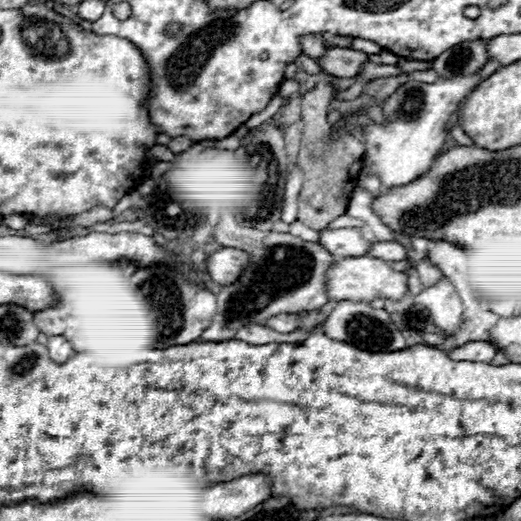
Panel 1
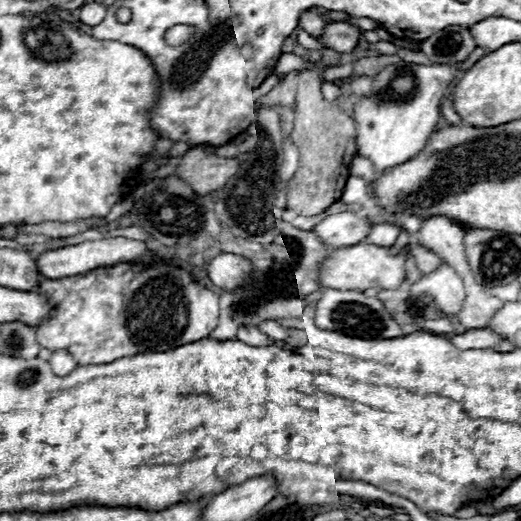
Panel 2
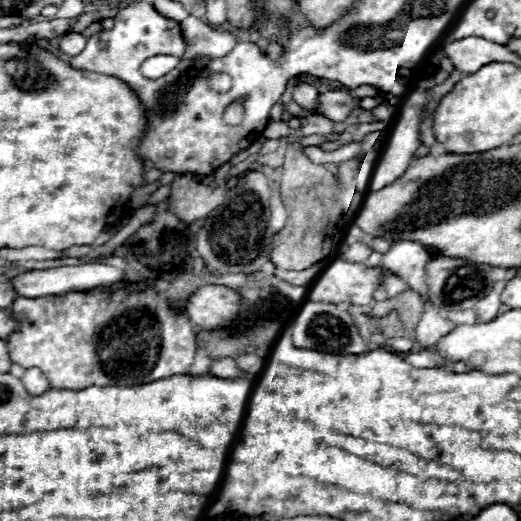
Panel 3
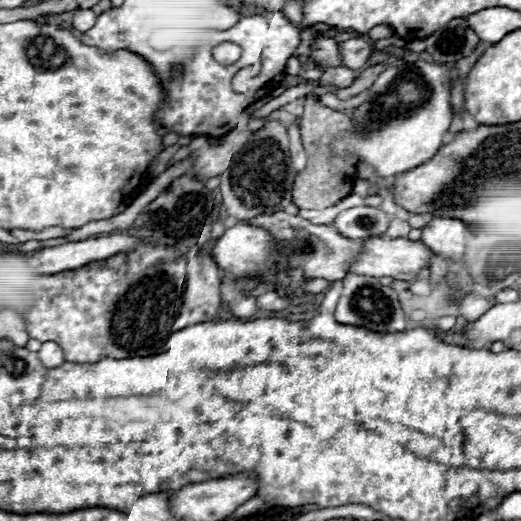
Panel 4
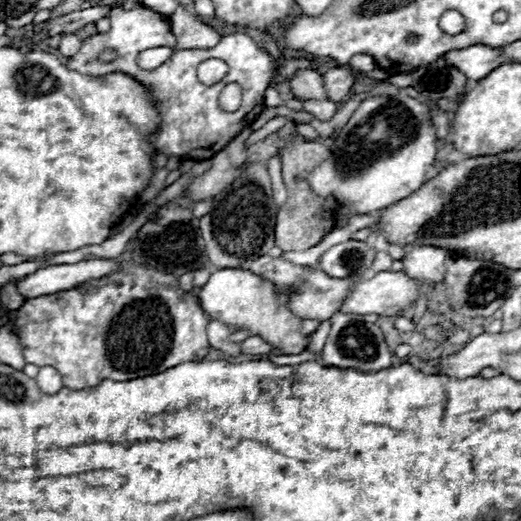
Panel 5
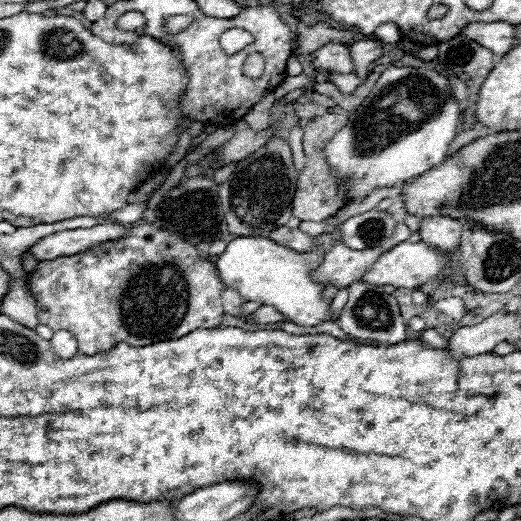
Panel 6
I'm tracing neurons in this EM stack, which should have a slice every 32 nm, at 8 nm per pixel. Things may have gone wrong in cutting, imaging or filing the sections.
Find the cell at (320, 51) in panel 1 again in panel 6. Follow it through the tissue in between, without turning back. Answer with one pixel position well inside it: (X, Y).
(336, 59)

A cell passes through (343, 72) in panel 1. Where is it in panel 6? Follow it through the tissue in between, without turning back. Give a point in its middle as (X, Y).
(366, 52)

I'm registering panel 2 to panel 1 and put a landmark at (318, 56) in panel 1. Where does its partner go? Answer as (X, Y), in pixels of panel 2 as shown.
(313, 29)

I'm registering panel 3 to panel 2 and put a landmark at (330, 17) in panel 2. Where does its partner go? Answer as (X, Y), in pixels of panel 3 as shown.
(320, 85)

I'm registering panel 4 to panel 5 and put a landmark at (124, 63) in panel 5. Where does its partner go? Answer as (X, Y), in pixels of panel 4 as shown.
(138, 41)

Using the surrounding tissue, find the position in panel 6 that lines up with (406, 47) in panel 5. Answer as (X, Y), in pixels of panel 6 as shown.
(430, 21)

